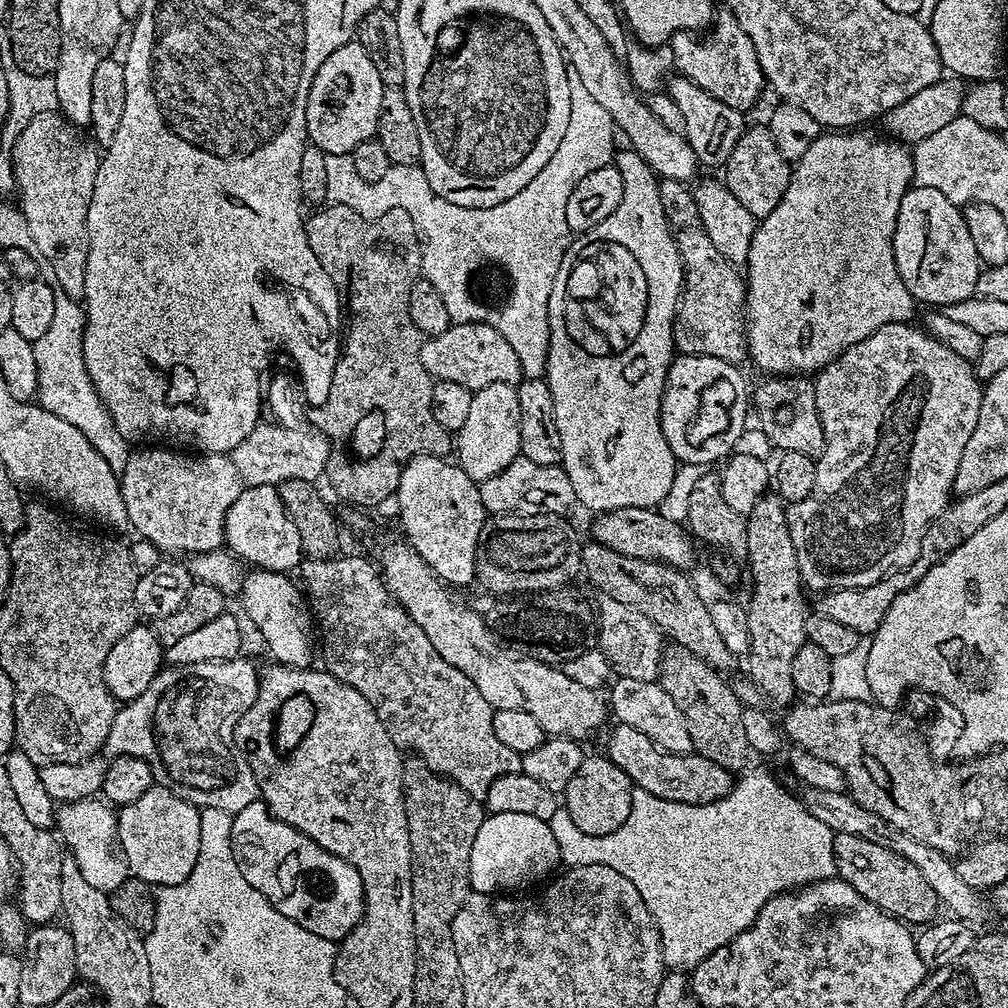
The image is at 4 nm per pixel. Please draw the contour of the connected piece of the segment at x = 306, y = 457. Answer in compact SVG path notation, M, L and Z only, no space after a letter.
M280 372L266 384L266 408L272 411L276 424L261 422L248 439L240 445L240 468L238 472L245 481L253 482L261 477L265 482L271 480L316 480L328 472L330 440L323 431L320 432L308 421L309 409L292 408L292 400L306 400L305 393L300 389L301 381L295 376L287 376Z

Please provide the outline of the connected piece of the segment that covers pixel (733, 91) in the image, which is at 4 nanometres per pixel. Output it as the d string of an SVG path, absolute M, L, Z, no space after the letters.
M731 15L715 21L711 29L712 37L704 40L692 52L692 60L684 64L683 71L690 74L690 79L702 90L733 110L752 108L760 91L766 88L764 70L758 60L754 42L744 32L742 26Z

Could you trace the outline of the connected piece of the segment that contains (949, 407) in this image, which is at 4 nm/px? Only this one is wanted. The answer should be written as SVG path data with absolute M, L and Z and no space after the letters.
M908 322L887 324L878 329L873 336L866 337L858 347L840 353L838 359L829 363L815 377L817 380L814 380L818 418L824 431L824 450L816 460L814 496L820 498L820 504L824 504L824 508L820 508L820 516L816 515L816 520L810 520L812 532L808 532L808 536L816 536L816 540L832 540L832 584L861 584L864 590L872 590L879 580L884 580L921 559L923 538L928 528L933 527L935 520L950 503L952 488L957 487L956 475L962 462L962 454L966 450L966 442L970 442L978 426L978 414L984 401L984 388L973 361L959 357L942 341L935 340L926 331L919 327L911 328L912 326Z

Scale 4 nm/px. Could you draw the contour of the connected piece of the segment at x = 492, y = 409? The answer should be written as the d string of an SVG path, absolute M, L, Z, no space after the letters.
M492 384L475 393L470 415L455 437L454 452L460 455L458 467L474 481L493 480L506 471L521 455L519 391L510 385Z

